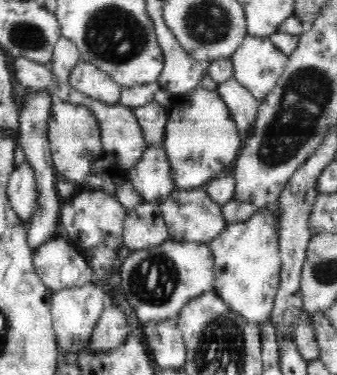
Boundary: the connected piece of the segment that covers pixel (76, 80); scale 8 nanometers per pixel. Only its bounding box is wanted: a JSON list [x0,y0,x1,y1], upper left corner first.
[69,62,122,105]

